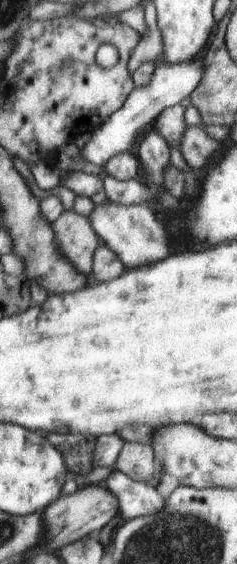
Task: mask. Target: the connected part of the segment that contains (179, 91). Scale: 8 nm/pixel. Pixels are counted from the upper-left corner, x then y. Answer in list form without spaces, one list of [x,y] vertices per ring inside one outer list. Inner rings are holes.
[[[200,56],[189,62],[156,65],[149,84],[141,86],[141,88],[134,88],[125,100],[123,108],[111,114],[99,128],[91,131],[91,140],[83,146],[82,154],[77,161],[87,160],[95,166],[103,167],[105,162],[116,154],[127,152],[127,150],[134,152],[137,145],[135,138],[137,130],[141,130],[145,124],[153,123],[153,120],[156,120],[165,108],[172,107],[185,98],[189,98],[190,94],[199,86],[203,72],[205,72],[203,59],[203,56]]]

